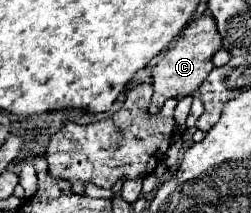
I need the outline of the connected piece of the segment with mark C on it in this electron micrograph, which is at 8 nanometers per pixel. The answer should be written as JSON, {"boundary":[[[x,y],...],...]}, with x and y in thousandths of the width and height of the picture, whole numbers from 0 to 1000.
{"boundary":[[[793,75],[769,94],[737,150],[697,188],[681,225],[657,235],[649,272],[610,319],[610,498],[633,507],[665,460],[729,460],[785,432],[801,385],[825,366],[833,329],[849,329],[849,254],[880,225],[880,169],[841,75]]]}

